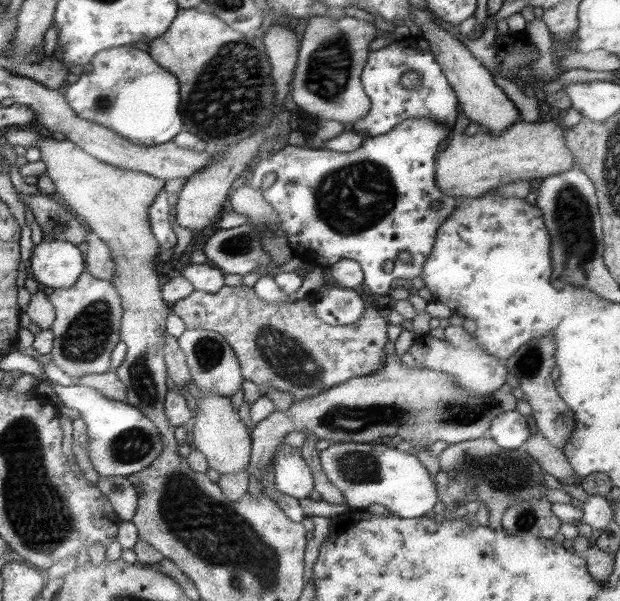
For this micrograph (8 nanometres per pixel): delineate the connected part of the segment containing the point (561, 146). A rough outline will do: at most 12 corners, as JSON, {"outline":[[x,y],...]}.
{"outline":[[524,120],[452,134],[437,185],[476,199],[568,172],[566,127]]}

